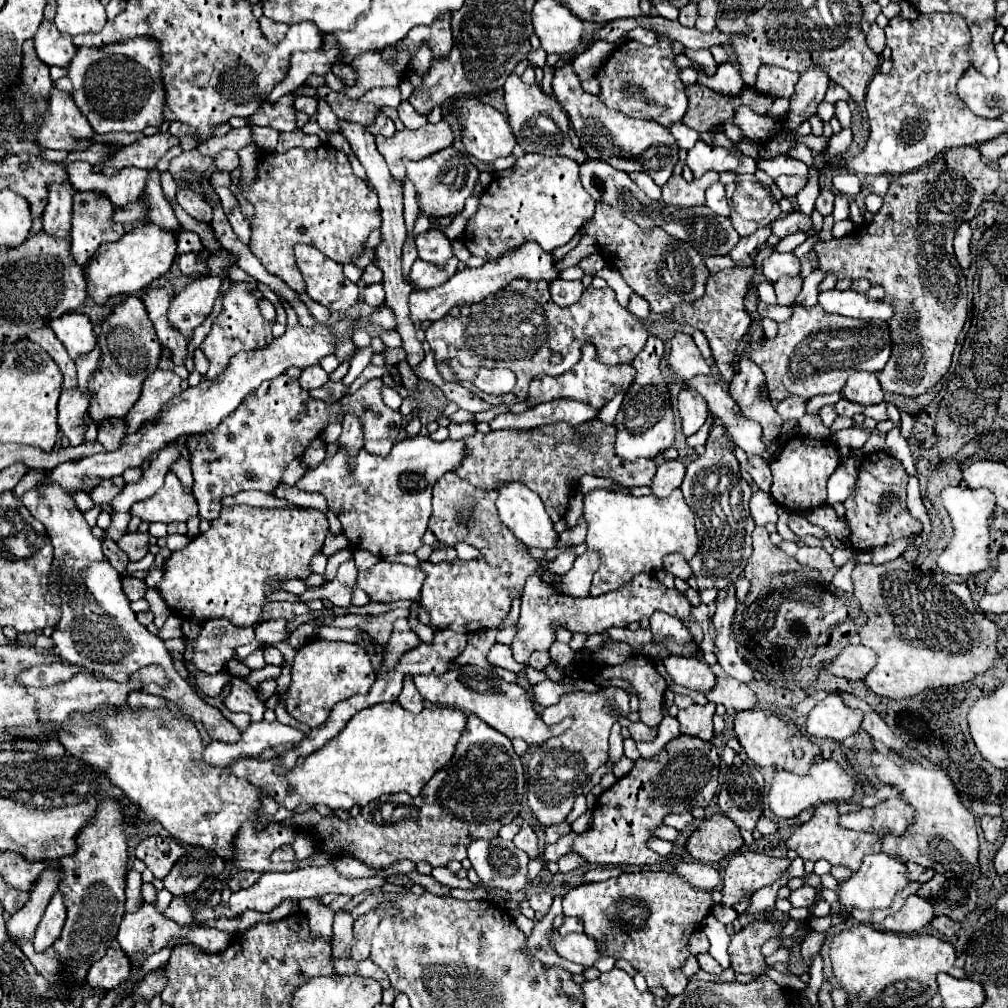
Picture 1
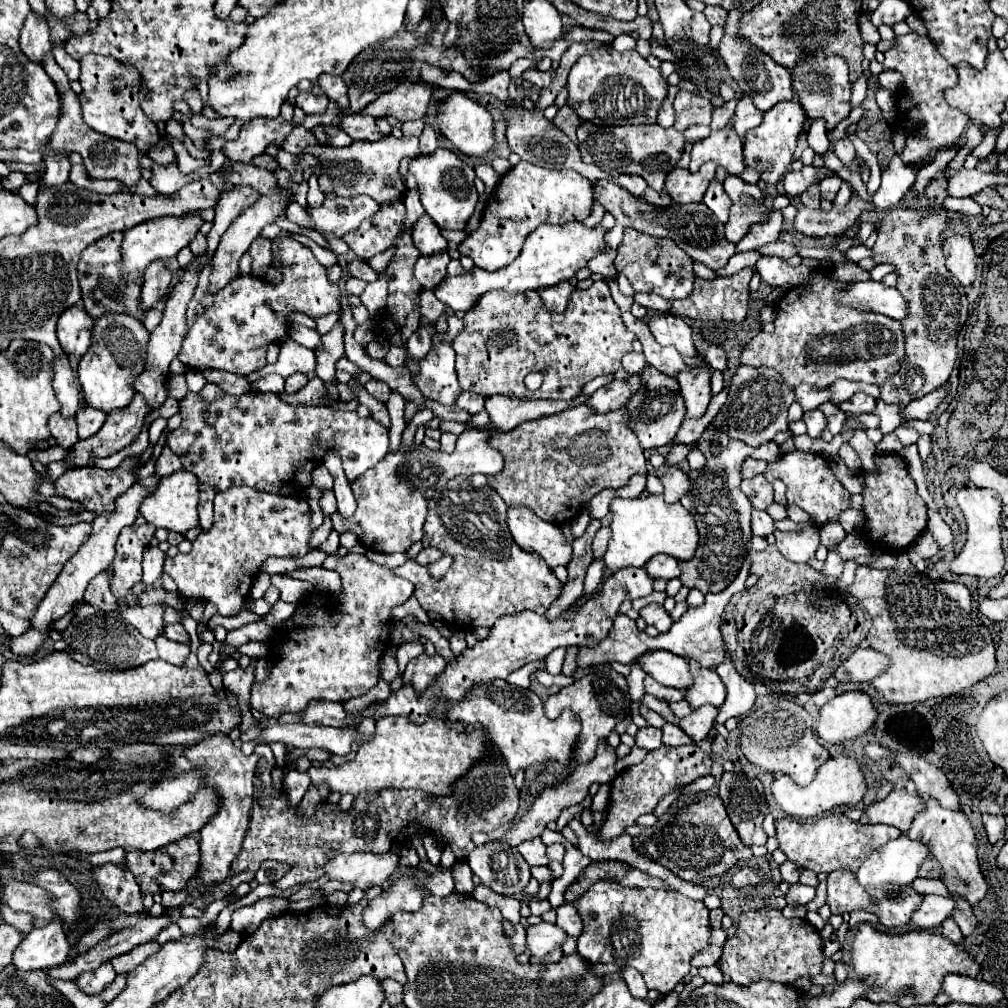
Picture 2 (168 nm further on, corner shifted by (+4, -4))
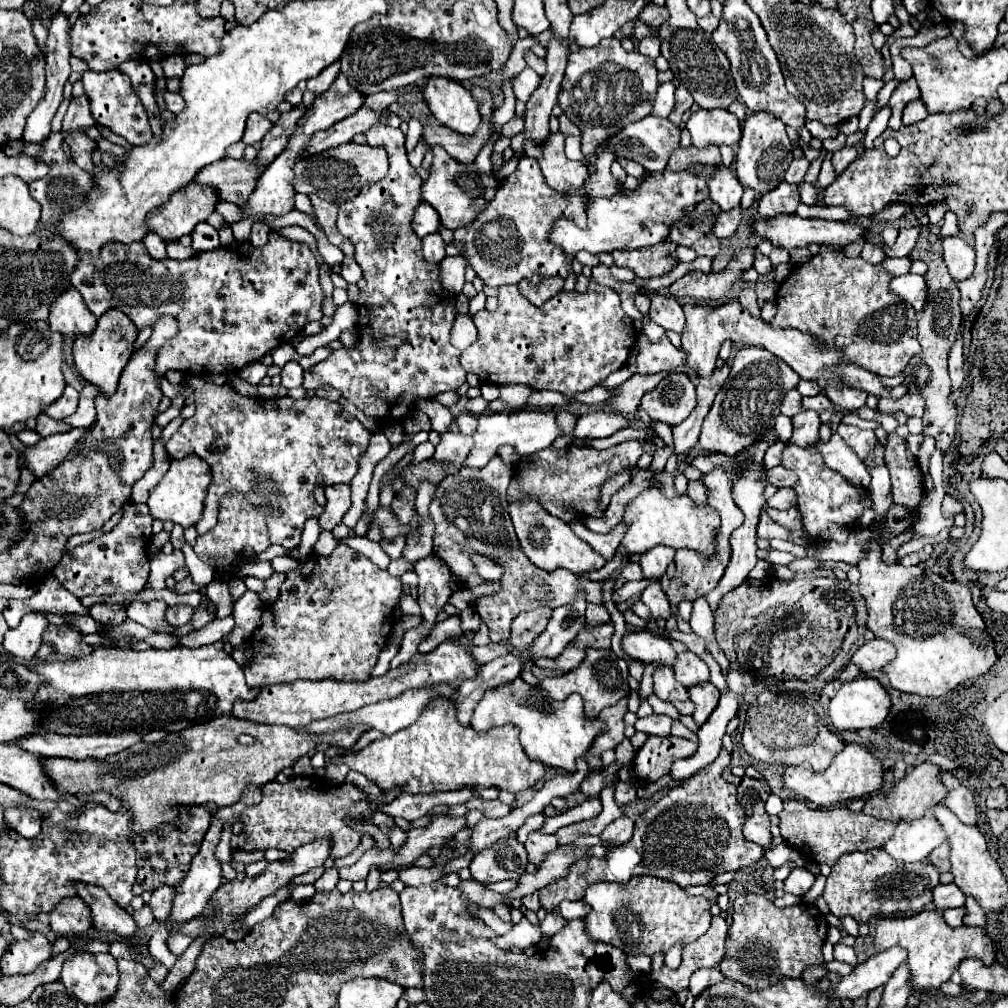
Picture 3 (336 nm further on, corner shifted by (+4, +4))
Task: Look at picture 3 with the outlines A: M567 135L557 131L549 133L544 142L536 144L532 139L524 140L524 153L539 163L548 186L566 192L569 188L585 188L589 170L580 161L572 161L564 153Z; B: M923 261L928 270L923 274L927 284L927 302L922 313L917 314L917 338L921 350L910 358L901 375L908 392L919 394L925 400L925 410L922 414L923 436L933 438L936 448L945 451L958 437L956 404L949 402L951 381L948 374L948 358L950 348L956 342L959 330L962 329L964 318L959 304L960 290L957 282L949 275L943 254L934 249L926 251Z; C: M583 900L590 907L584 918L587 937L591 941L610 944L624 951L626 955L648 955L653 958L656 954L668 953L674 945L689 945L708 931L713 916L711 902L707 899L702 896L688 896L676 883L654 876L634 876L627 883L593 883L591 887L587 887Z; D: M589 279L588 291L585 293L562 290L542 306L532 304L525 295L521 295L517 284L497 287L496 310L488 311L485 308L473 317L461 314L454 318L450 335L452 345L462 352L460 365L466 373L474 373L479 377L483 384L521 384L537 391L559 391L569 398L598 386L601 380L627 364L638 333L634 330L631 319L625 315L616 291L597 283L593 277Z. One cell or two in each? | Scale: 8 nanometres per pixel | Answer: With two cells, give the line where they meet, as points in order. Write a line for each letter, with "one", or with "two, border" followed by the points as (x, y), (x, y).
A: one
B: one
C: one
D: two, border (472, 317), (471, 319), (476, 327), (476, 339), (461, 351)

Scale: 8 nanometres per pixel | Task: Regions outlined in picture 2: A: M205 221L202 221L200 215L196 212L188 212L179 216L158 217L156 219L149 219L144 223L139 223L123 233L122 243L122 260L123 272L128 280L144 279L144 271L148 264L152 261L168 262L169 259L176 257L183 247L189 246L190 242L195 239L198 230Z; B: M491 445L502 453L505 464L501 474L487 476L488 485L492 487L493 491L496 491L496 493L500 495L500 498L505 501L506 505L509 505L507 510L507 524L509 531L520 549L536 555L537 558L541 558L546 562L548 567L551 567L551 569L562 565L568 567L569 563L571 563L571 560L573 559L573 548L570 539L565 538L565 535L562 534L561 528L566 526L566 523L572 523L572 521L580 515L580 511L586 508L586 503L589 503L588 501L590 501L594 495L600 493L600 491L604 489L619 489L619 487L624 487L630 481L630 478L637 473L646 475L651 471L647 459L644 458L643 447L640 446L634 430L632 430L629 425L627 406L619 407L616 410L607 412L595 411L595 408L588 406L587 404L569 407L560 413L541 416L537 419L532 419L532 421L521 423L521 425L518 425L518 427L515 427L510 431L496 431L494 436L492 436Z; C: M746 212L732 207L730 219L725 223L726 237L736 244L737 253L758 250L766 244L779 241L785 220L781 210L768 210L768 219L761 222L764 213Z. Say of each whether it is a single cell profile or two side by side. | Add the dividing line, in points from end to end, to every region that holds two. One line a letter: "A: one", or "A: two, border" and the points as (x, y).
A: one
B: two, border (509, 507), (513, 505), (526, 506), (543, 520), (553, 522), (560, 528)
C: two, border (759, 222), (756, 222), (736, 244)

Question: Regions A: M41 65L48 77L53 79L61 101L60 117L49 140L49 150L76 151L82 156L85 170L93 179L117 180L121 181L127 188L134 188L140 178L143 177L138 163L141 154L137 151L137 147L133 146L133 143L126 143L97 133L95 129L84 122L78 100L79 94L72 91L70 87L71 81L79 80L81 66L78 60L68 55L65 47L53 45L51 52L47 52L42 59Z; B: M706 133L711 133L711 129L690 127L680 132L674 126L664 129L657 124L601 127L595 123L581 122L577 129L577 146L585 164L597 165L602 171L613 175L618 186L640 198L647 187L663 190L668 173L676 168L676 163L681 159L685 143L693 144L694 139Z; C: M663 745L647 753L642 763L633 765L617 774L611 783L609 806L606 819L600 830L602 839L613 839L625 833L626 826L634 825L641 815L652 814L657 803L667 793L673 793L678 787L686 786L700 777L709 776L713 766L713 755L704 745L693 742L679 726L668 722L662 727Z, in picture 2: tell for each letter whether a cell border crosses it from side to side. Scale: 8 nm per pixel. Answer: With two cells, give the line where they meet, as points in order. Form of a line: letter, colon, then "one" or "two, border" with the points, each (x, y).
A: two, border (51, 51), (55, 62), (70, 81)
B: two, border (616, 178), (622, 173), (633, 173), (640, 176), (649, 186)
C: two, border (693, 742), (680, 745), (663, 744)

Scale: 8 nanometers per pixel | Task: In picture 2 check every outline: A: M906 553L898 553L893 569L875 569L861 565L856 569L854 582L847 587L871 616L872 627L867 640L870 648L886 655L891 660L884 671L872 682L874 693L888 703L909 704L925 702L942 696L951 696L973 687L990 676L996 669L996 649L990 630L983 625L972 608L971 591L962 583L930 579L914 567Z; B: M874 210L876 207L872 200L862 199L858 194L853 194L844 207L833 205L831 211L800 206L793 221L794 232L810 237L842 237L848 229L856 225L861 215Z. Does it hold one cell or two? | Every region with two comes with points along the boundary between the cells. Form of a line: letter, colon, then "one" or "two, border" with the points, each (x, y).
A: one
B: one

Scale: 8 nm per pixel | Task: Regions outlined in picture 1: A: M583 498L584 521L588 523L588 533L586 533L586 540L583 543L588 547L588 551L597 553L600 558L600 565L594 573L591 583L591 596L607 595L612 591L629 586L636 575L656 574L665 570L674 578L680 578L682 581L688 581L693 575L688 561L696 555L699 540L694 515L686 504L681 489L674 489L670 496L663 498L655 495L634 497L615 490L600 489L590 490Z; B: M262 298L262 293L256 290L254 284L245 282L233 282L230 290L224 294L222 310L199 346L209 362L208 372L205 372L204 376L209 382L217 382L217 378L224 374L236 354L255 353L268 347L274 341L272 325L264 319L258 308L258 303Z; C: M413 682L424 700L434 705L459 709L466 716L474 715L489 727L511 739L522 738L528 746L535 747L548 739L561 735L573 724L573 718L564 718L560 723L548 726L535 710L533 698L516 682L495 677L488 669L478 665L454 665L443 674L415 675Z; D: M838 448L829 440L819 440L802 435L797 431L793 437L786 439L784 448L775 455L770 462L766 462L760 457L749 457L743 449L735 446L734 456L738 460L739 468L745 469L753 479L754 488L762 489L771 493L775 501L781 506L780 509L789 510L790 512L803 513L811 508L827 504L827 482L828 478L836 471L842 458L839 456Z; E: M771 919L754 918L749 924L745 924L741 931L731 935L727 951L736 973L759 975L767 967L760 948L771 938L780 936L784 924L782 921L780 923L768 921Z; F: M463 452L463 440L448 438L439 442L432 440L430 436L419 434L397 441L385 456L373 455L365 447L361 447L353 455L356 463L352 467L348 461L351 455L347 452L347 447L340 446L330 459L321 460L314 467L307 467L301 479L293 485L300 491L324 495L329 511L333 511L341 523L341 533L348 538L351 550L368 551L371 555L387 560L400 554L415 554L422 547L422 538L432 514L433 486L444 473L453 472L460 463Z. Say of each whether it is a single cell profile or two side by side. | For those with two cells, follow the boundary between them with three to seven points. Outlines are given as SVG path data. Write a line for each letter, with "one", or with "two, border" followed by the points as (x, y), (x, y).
A: two, border (688, 560), (679, 552), (671, 552), (662, 560), (663, 569)
B: one
C: one
D: two, border (769, 462), (768, 466), (772, 478), (769, 491)
E: one
F: one

